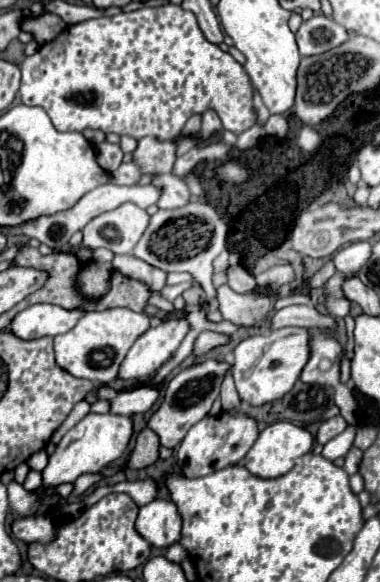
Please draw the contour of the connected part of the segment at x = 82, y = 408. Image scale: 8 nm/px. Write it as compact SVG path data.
M80 401L80 403L76 403L74 405L74 409L72 409L72 413L68 415L68 419L58 427L58 431L52 435L52 443L58 443L62 437L64 437L64 433L68 431L68 429L72 429L86 413L90 411L90 403L88 401Z

